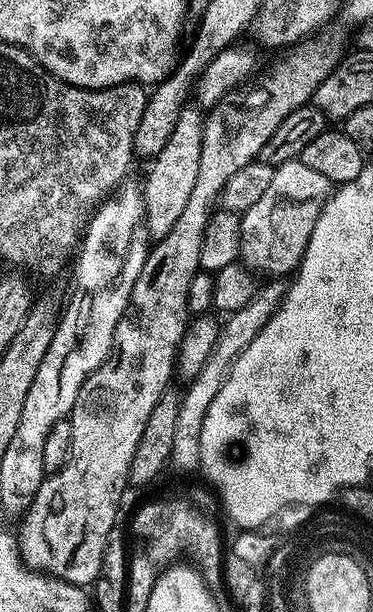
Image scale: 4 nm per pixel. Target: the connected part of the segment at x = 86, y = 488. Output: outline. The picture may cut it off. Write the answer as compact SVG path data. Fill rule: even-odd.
M305 40L287 47L281 53L284 55L273 64L272 71L261 82L253 81L247 88L229 94L225 101L207 111L202 132L202 161L198 164L198 180L190 191L190 201L186 203L182 216L178 216L178 224L174 224L174 228L170 228L170 232L166 232L166 236L149 249L146 264L142 264L142 272L138 272L138 280L134 280L131 303L114 328L112 353L97 370L90 372L82 388L78 388L78 400L74 400L70 415L72 439L67 464L45 477L31 504L19 519L20 559L29 570L39 570L42 574L51 574L54 578L85 588L91 587L100 574L106 540L117 525L120 497L124 489L130 486L128 469L142 440L142 428L146 428L146 420L150 420L154 404L158 404L165 390L169 389L171 382L168 381L172 374L174 378L178 366L180 341L184 339L184 331L190 325L187 293L190 291L190 282L200 270L200 252L206 224L217 209L223 186L234 172L241 171L259 159L266 140L278 132L278 124L282 124L290 112L309 105L316 97L318 84L322 84L322 80L326 80L326 76L330 76L336 67L338 54L332 51L331 44L312 41L316 40Z

